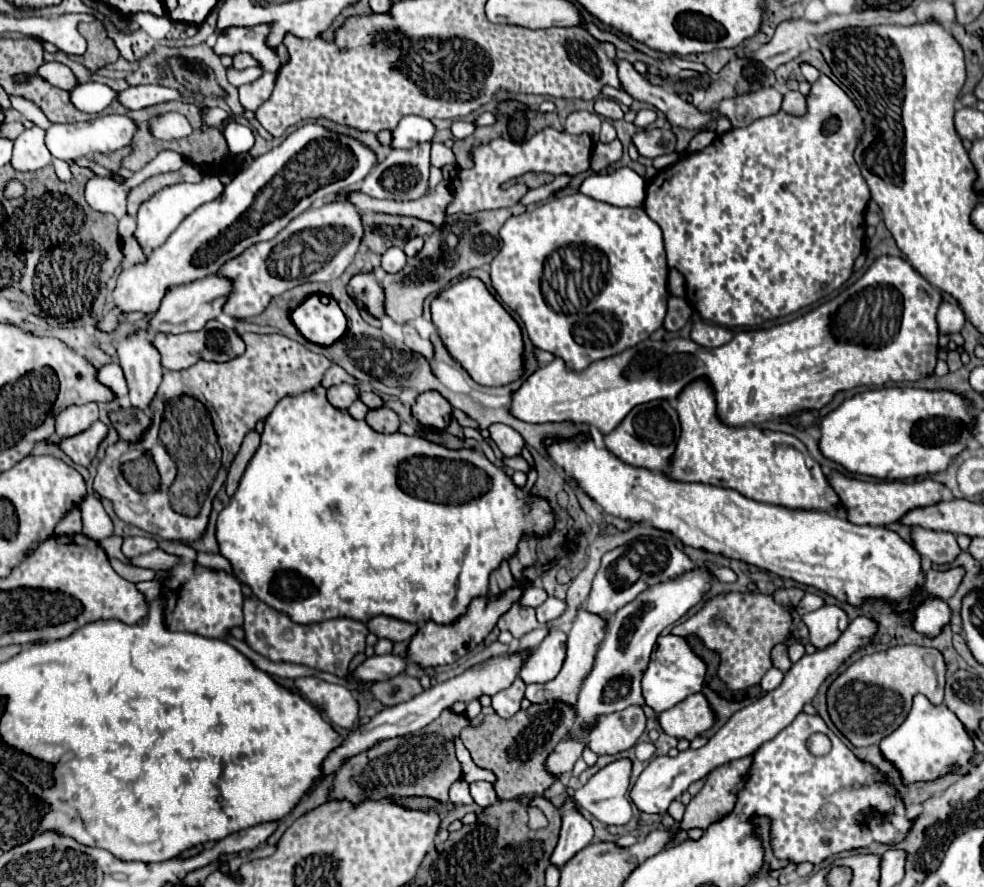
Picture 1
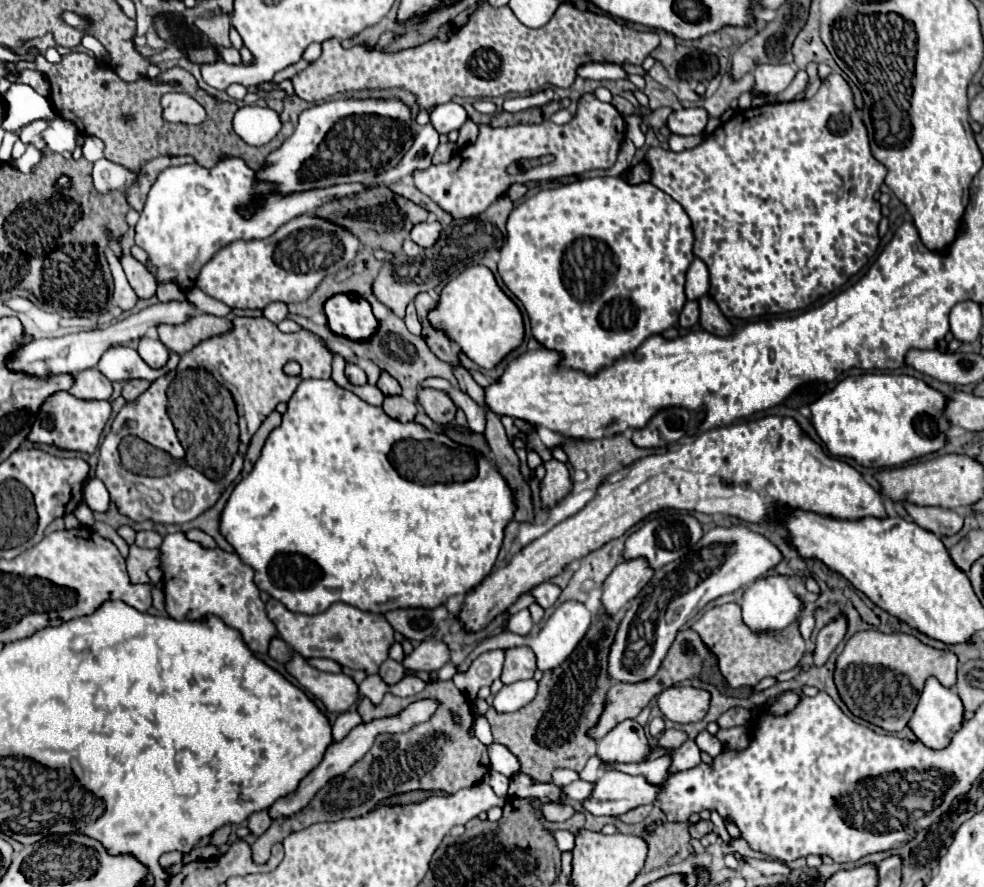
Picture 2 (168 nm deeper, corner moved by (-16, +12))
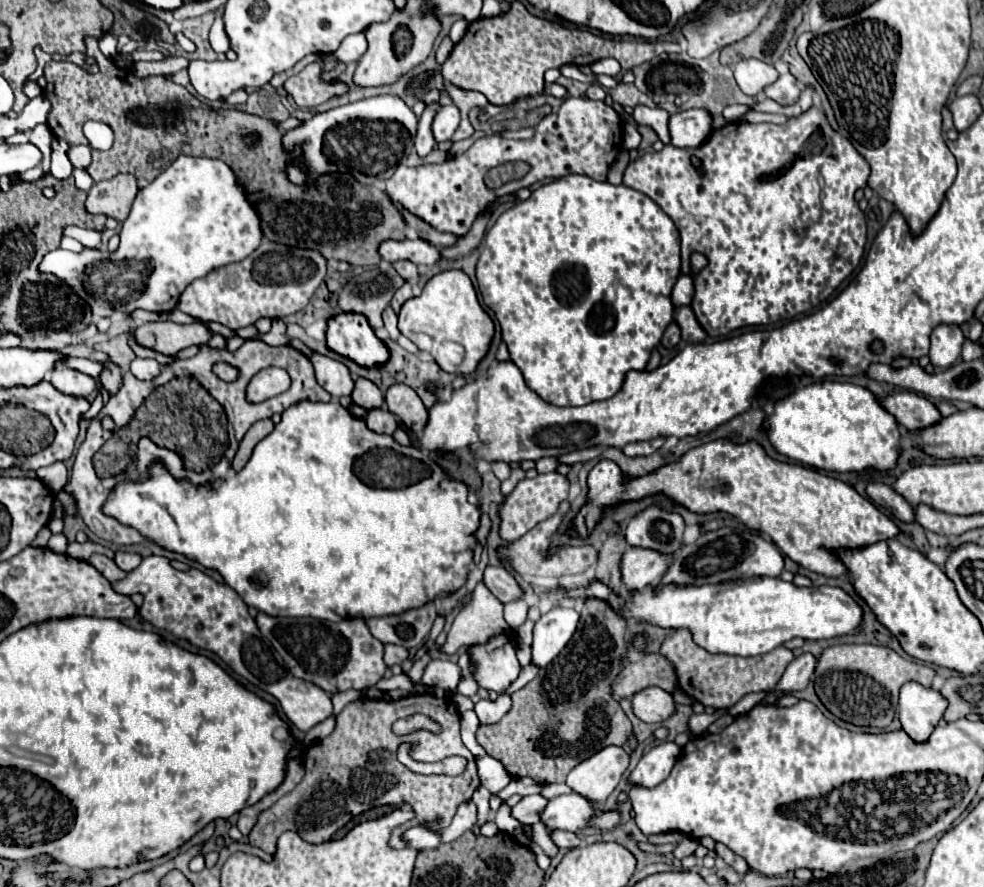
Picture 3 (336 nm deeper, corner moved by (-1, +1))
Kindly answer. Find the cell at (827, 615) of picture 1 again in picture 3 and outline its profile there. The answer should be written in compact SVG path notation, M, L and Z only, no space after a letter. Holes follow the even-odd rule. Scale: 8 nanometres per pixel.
M801 653L799 657L795 657L795 661L789 663L781 681L777 683L777 687L775 687L777 693L773 697L769 697L771 703L777 701L781 691L801 691L801 689L805 689L813 671L815 671L815 663L817 663L817 659L811 653Z

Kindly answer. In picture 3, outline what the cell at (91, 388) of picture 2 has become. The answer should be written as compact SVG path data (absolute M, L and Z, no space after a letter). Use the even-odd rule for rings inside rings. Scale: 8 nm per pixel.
M57 367L49 375L49 381L53 383L53 387L57 387L57 391L77 397L89 397L89 393L97 387L97 381L93 377L69 367Z

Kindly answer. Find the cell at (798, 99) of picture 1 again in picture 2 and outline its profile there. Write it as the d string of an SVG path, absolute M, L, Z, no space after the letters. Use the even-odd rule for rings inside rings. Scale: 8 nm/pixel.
M798 70L796 76L794 76L794 80L792 80L792 84L790 84L778 98L780 98L780 100L794 100L794 96L796 96L798 92L802 92L802 90L806 88L806 84L808 84L808 74L806 74L804 70Z

